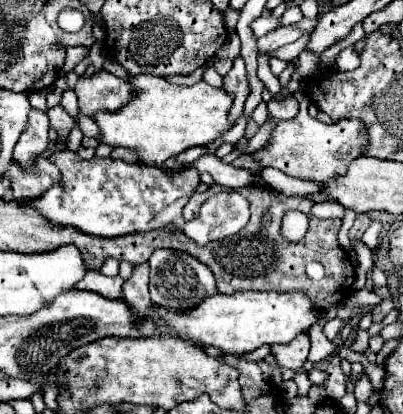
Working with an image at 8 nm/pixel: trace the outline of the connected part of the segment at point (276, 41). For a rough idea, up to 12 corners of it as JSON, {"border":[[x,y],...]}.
{"border":[[303,18],[281,26],[257,40],[259,52],[271,52],[303,34],[311,34],[317,20]]}

